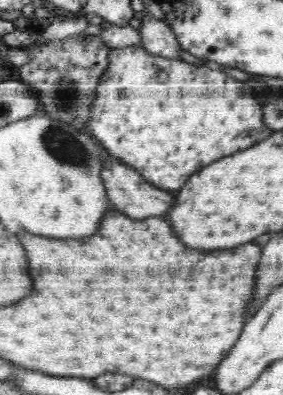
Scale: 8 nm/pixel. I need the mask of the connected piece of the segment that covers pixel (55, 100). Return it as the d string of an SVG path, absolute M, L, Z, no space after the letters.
M69 38L65 42L53 42L49 46L39 46L29 50L33 60L19 68L21 82L33 90L34 98L41 104L43 112L63 124L76 128L85 128L93 120L93 102L96 100L96 88L110 63L110 50L101 40L93 42L79 42Z

